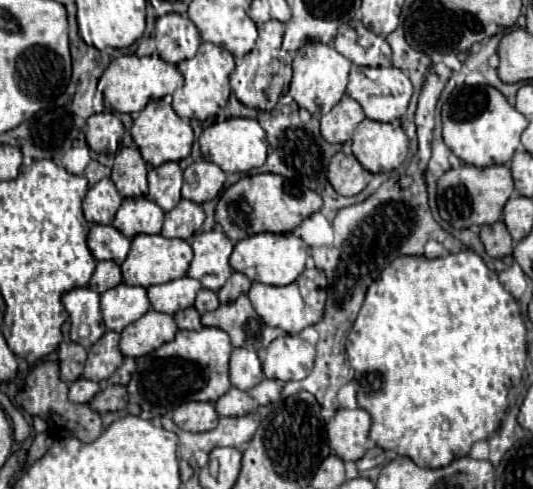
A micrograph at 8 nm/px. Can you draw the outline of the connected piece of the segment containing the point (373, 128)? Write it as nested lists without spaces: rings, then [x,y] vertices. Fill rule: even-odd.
[[[365,118],[353,134],[353,154],[373,174],[399,168],[409,150],[409,138],[399,122],[377,122]]]

